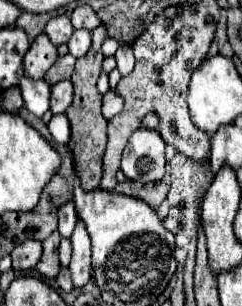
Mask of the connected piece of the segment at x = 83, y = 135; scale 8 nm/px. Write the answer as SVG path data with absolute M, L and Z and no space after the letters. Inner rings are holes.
M101 23L95 31L93 31L93 45L89 49L89 53L81 59L77 59L73 75L71 75L71 83L75 89L75 97L71 107L67 109L67 117L71 123L71 141L69 141L69 149L73 155L73 165L79 171L81 177L81 185L83 189L97 189L99 181L103 177L103 159L101 159L101 129L107 131L107 121L101 117L101 93L97 91L95 83L99 79L101 73L101 63L103 63L103 53L101 53L101 45L107 39L107 27Z

